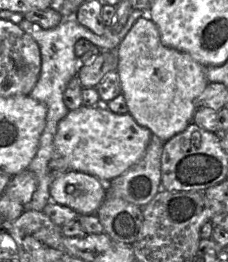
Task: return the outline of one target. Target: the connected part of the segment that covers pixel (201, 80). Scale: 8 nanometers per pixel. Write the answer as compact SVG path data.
M140 17L121 41L117 57L121 94L135 121L162 141L184 131L193 121L197 100L208 84L205 67L188 53L163 45L156 24L145 17Z

